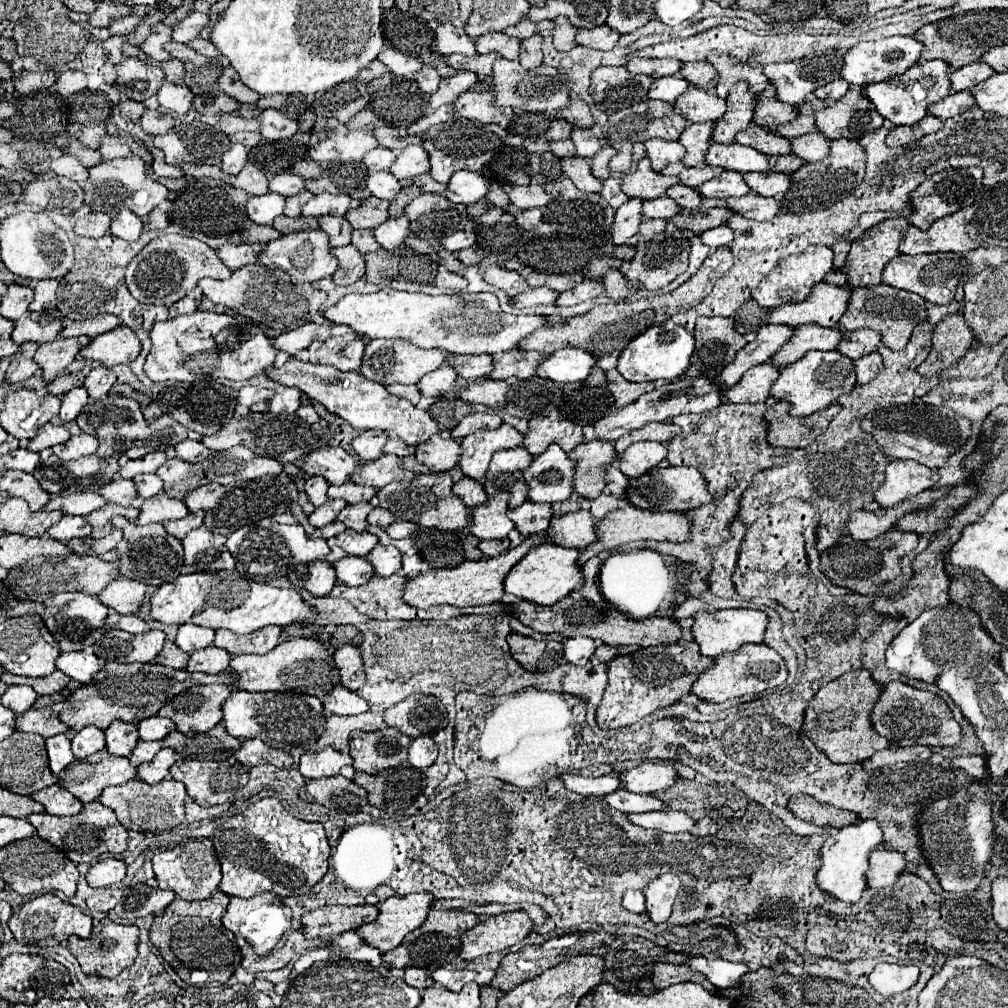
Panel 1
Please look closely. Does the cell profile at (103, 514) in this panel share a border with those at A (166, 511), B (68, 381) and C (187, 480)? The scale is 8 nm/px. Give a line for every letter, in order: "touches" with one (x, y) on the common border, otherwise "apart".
A: touches (138, 513)
B: apart
C: apart

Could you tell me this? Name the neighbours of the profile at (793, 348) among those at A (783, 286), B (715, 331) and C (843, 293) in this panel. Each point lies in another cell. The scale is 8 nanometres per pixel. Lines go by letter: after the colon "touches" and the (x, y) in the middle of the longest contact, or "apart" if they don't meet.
A: apart
B: apart
C: touches (817, 323)

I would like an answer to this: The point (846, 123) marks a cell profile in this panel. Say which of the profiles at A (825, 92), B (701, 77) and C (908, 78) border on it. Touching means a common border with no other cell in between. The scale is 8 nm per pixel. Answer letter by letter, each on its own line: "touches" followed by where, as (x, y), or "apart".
A: touches (843, 96)
B: apart
C: touches (872, 103)

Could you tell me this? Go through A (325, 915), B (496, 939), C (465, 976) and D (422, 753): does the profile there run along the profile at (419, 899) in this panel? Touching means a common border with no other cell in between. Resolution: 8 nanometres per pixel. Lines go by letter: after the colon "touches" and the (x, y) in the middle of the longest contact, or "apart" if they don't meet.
A: touches (373, 920)
B: apart
C: apart
D: apart

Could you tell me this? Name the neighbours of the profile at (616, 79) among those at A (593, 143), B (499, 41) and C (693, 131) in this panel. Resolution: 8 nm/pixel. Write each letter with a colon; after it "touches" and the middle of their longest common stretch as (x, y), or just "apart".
A: apart
B: apart
C: apart

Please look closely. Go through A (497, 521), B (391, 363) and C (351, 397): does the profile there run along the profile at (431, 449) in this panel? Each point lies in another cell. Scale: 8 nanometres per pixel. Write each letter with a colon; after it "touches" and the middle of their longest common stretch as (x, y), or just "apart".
A: apart
B: apart
C: touches (427, 440)

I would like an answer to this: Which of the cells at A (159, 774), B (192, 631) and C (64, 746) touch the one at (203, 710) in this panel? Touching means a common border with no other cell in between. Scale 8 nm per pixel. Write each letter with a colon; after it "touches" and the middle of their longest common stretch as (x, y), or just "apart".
A: apart
B: apart
C: apart

